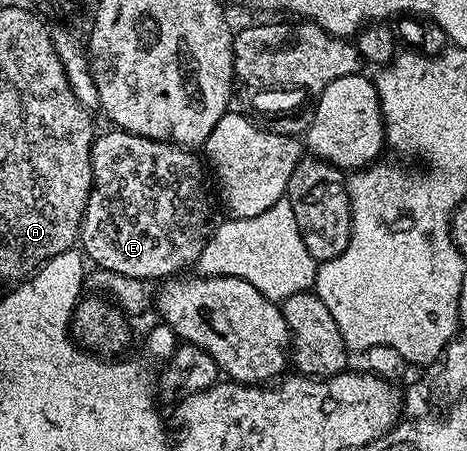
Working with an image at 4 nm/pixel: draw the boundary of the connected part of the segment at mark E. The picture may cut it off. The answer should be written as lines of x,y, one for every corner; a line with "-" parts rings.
109,129
106,135
98,134
94,138
91,153
93,184
79,236
80,250
94,268
131,278
164,281
198,262
210,237
211,224
209,195
205,192
206,168
202,160
193,155
196,154
192,150
178,147
176,143
164,143
120,129

